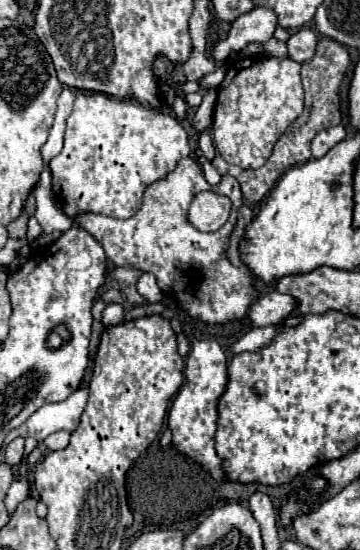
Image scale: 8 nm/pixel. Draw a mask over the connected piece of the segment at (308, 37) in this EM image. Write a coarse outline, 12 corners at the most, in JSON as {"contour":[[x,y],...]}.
{"contour":[[310,28],[296,30],[288,40],[288,58],[310,60],[318,36]]}

